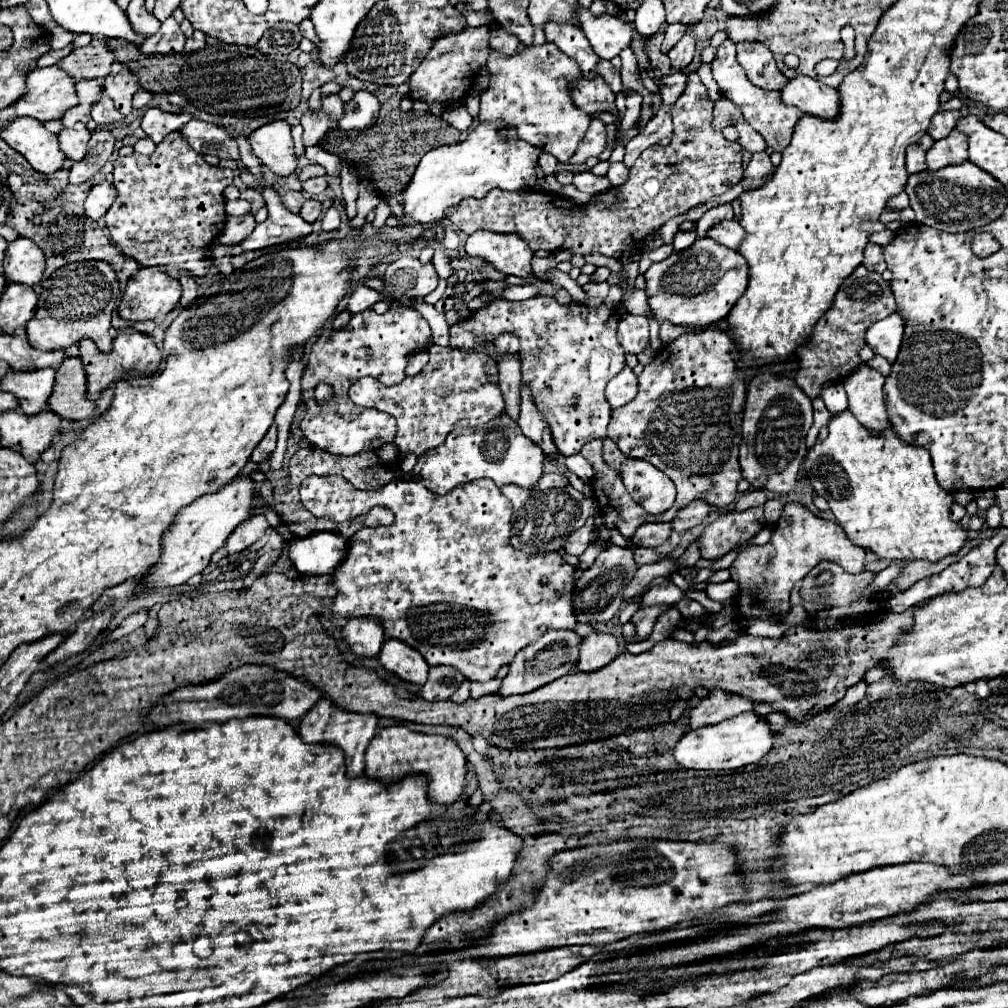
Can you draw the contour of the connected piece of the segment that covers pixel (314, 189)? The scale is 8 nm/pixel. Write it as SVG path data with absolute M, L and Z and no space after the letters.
M316 177L316 179L308 179L302 183L304 191L310 193L310 195L316 195L316 193L322 193L326 187L328 187L328 181L326 177Z

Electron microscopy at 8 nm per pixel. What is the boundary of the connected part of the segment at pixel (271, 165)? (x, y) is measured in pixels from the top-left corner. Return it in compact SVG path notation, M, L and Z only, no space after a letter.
M276 121L260 127L250 135L250 145L260 163L266 165L272 173L280 177L296 175L298 157L294 155L290 125L286 121Z

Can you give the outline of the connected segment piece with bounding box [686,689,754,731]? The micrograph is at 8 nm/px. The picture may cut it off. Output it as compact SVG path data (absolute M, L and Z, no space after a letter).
M712 689L706 699L702 699L696 707L692 707L686 731L694 731L706 725L716 725L728 717L746 711L754 711L754 703L750 699L734 693L726 693L722 689Z

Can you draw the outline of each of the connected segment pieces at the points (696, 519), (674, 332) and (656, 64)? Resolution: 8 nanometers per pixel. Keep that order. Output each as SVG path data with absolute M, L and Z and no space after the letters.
M692 501L680 513L676 513L676 519L688 519L692 523L702 523L710 515L710 505L706 501Z
M664 323L664 325L660 325L660 333L658 333L658 339L662 341L662 345L668 345L672 339L680 337L682 333L686 333L686 329L684 329L684 327L672 327L670 323Z
M663 32L656 33L653 36L653 39L646 51L652 68L656 70L661 70L659 72L662 72L661 74L656 74L657 77L666 76L673 73L668 55L662 53L660 49L663 39Z

